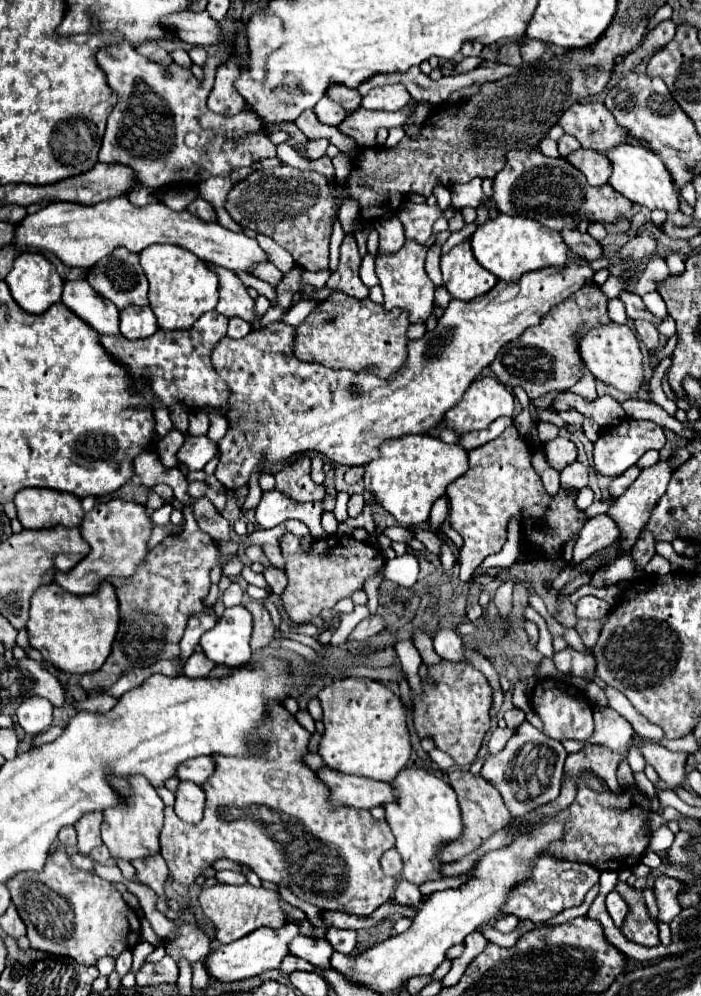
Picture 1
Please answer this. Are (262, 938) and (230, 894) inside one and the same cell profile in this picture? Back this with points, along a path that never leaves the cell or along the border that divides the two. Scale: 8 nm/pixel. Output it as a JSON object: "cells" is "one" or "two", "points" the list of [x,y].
{"cells":"two","points":[[216,944],[232,943],[232,941],[237,941],[253,933],[256,929],[281,929],[289,922]]}

